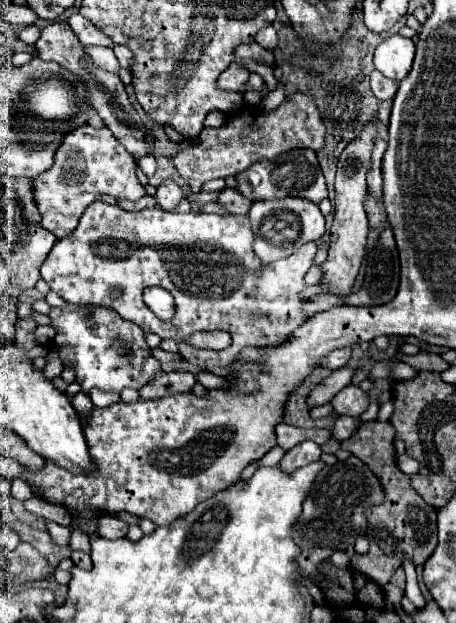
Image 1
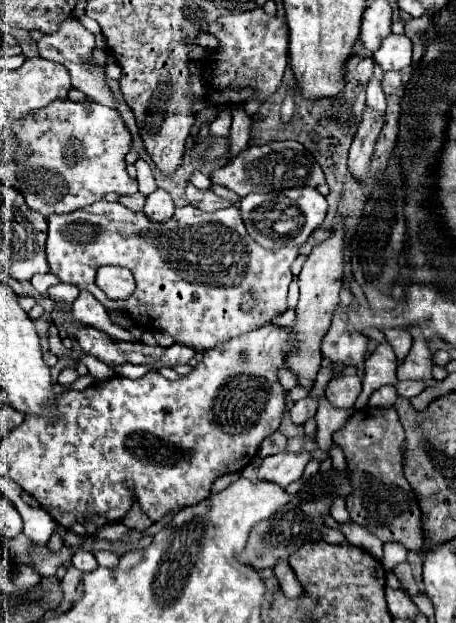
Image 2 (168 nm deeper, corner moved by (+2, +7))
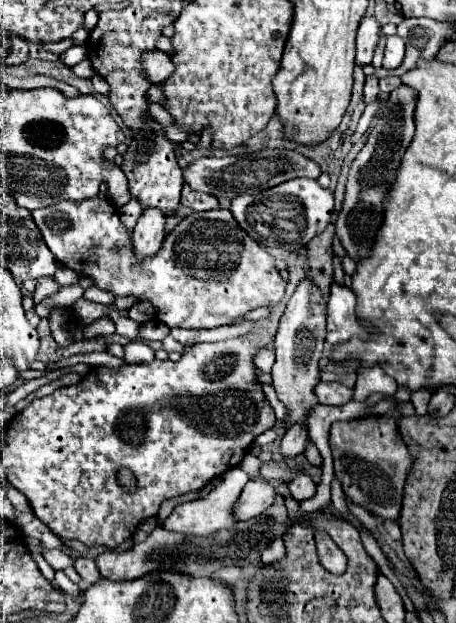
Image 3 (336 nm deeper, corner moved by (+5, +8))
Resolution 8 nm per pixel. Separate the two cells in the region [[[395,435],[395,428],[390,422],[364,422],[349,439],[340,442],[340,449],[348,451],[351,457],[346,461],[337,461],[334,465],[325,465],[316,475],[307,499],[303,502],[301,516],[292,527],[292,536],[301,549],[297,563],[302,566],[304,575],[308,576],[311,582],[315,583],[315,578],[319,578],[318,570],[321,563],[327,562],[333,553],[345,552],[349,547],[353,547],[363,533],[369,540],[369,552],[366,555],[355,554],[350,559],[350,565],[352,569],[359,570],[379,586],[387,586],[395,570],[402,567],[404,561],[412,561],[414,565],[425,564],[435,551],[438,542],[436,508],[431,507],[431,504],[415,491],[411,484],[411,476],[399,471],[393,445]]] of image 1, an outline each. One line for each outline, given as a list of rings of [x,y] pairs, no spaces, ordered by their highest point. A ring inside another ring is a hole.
[[[378,420],[367,421],[361,424],[361,427],[345,441],[340,442],[340,449],[348,451],[354,457],[358,457],[370,467],[371,472],[374,472],[380,477],[385,491],[385,500],[383,504],[371,507],[366,512],[368,519],[368,530],[365,534],[369,540],[369,552],[366,555],[355,554],[350,559],[351,568],[355,571],[359,570],[362,575],[365,575],[374,581],[379,586],[387,586],[390,582],[391,576],[395,573],[398,567],[402,567],[404,561],[412,561],[414,565],[425,564],[430,555],[435,551],[438,542],[438,519],[436,508],[431,507],[419,492],[411,484],[411,476],[399,471],[396,464],[396,450],[394,438],[396,437],[395,428],[390,422],[381,422]]]
[[[352,454],[350,456],[346,461],[325,465],[316,475],[307,499],[303,502],[301,516],[292,527],[292,536],[301,549],[297,563],[313,583],[315,578],[319,578],[319,565],[327,562],[333,553],[345,552],[353,547],[357,538],[368,530],[368,509],[383,504],[385,500],[380,477],[371,472],[364,461]]]

